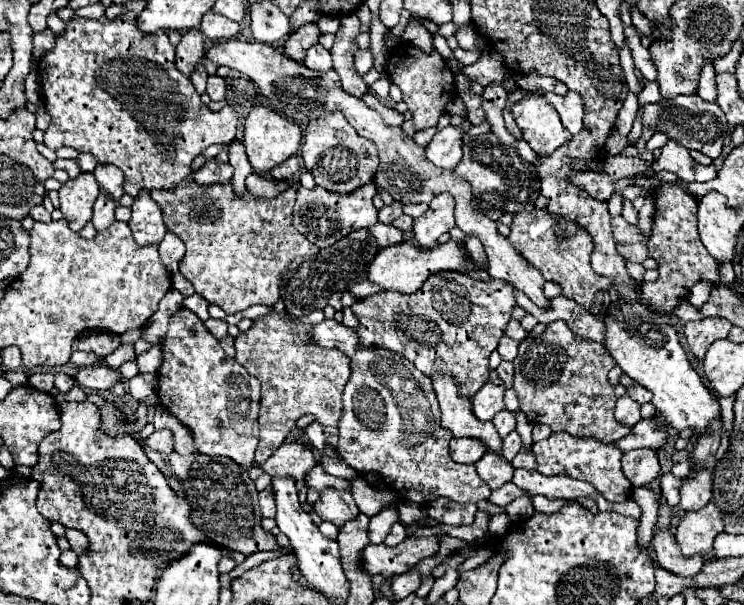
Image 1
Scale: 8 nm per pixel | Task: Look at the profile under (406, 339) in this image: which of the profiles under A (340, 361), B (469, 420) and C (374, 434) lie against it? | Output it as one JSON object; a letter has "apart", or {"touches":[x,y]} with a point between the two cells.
{"A":"apart","B":{"touches":[455,385]},"C":{"touches":[393,353]}}

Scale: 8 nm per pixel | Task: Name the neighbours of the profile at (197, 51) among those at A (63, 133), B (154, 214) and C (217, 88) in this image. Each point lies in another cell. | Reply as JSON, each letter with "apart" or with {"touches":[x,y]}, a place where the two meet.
{"A":{"touches":[177,67]},"B":"apart","C":"apart"}

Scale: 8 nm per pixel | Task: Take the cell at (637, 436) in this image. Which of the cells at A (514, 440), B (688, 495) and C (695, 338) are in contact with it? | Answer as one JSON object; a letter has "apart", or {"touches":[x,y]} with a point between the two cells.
{"A":"apart","B":"apart","C":"apart"}

